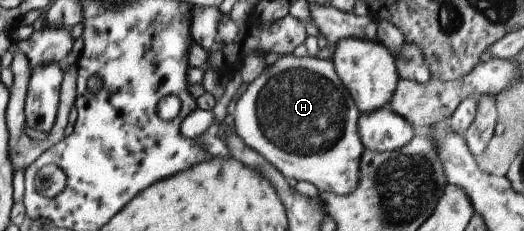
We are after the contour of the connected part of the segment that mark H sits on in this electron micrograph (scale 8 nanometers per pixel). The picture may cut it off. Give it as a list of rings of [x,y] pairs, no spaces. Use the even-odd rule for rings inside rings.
[[[293,54],[280,55],[274,64],[264,67],[240,95],[234,105],[234,117],[235,133],[286,178],[309,181],[320,192],[334,195],[356,191],[360,183],[360,157],[365,148],[358,135],[360,112],[338,77],[332,60],[323,60],[317,55],[303,58]]]

